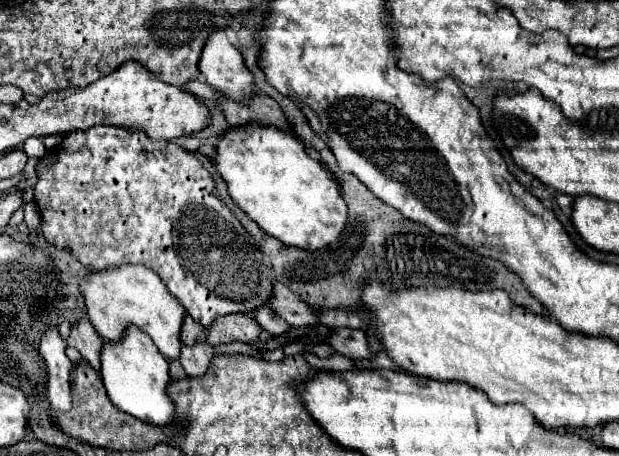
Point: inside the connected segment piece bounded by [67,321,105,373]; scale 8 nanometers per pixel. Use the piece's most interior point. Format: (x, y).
(83, 336)

